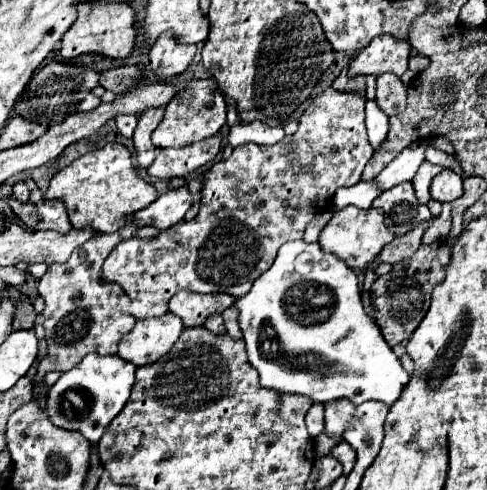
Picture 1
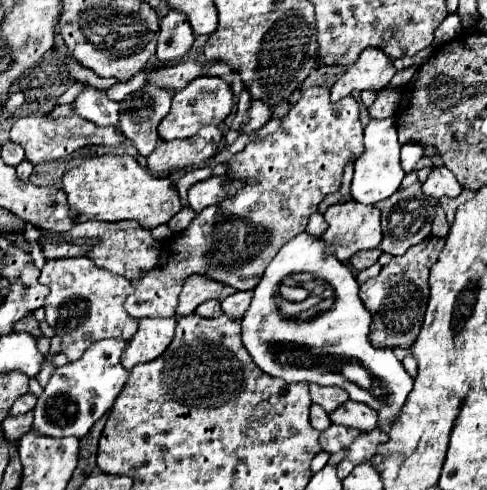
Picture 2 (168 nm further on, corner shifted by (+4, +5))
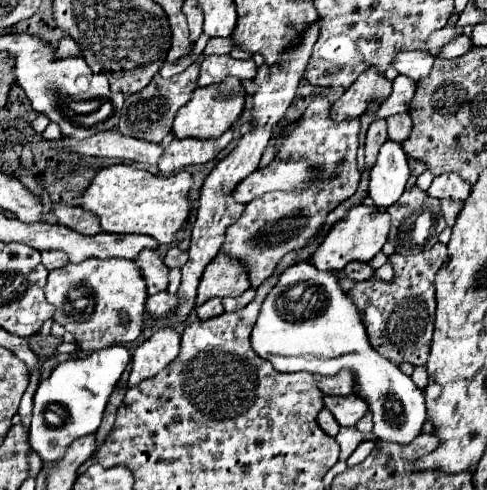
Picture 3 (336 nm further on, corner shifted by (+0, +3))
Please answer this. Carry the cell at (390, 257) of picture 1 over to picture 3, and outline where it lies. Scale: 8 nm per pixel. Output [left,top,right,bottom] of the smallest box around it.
[343,262,375,282]

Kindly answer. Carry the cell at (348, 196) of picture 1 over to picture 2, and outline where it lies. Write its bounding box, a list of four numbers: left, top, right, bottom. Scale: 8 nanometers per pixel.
[351,118,405,204]

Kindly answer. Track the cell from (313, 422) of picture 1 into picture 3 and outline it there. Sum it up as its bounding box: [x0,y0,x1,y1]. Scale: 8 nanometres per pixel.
[317,410,339,436]

